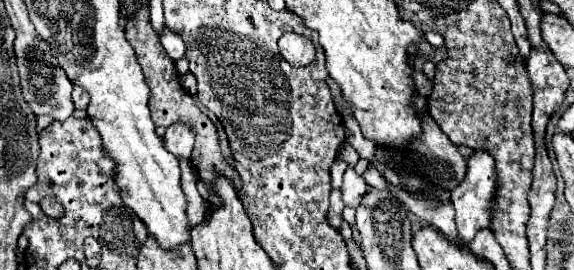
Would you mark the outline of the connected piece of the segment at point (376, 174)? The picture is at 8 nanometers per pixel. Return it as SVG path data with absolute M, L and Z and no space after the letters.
M369 166L367 168L367 170L363 173L362 177L364 178L367 185L372 186L375 189L388 189L388 185L384 177L376 168L372 166Z

